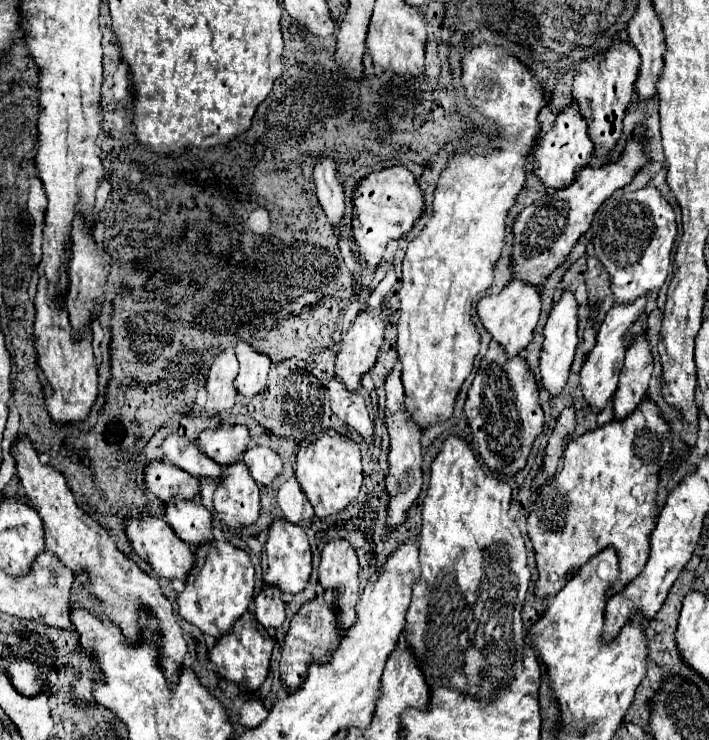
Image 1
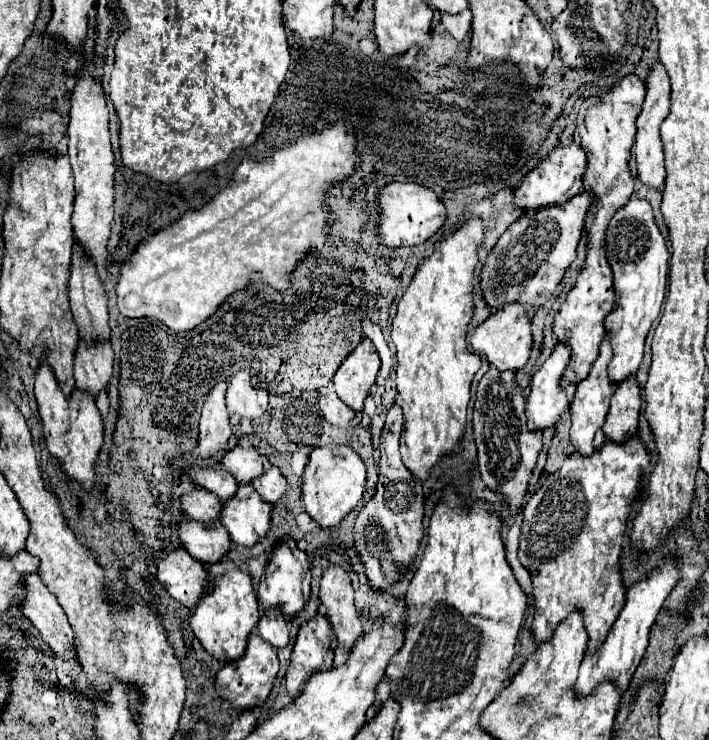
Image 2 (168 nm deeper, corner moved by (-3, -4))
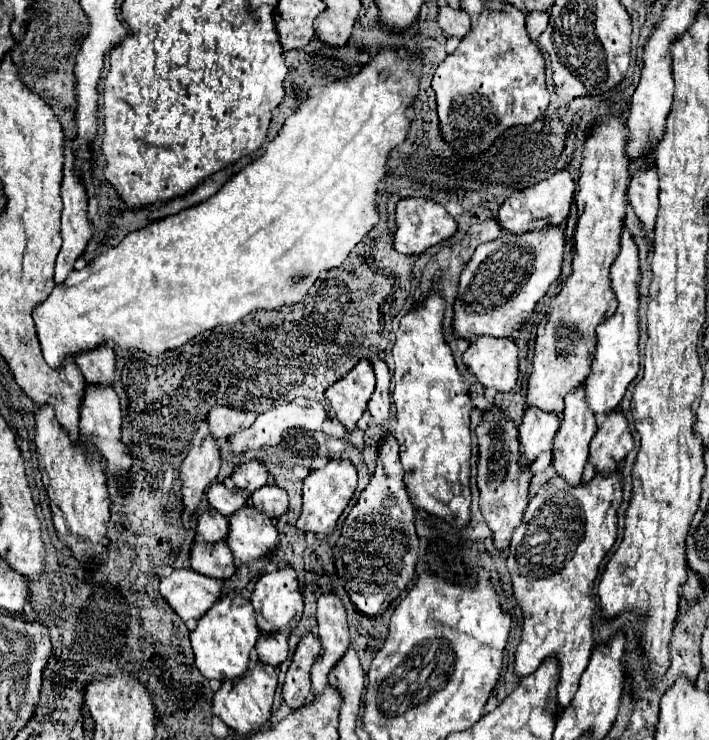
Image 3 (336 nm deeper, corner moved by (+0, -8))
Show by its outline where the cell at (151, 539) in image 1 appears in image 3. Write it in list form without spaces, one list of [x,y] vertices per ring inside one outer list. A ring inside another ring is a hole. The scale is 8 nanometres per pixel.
[[[174,570],[168,578],[160,580],[160,594],[168,600],[172,610],[186,622],[186,620],[198,620],[204,616],[222,596],[220,582],[208,576],[202,576],[194,570]]]

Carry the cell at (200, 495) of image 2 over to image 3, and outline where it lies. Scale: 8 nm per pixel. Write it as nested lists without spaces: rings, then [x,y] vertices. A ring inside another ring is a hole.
[[[214,508],[204,512],[198,518],[198,540],[204,540],[208,544],[216,544],[226,540],[228,536],[228,518],[220,516]]]

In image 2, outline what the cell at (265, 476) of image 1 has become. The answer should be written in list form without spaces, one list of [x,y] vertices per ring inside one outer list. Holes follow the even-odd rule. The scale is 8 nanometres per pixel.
[[[267,466],[263,470],[263,476],[257,476],[253,480],[253,486],[263,500],[277,502],[285,494],[287,482],[285,482],[285,476],[281,474],[281,470],[277,466]]]

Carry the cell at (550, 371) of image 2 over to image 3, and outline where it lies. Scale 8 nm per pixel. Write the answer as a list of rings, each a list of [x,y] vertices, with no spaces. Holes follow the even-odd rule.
[[[526,408],[522,426],[518,430],[520,456],[524,458],[526,464],[532,464],[542,452],[552,450],[552,440],[558,426],[558,416],[540,412],[538,408]]]

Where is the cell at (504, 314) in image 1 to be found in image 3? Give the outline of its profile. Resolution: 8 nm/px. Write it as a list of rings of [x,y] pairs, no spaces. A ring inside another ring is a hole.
[[[480,336],[462,356],[464,364],[484,388],[510,392],[518,378],[518,346],[512,340]]]

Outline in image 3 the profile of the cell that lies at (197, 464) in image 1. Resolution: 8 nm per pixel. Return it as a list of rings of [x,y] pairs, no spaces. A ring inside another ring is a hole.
[[[212,484],[208,488],[208,502],[212,508],[218,510],[218,514],[222,516],[232,516],[234,512],[238,512],[240,508],[246,506],[250,498],[250,492],[244,492],[240,488],[228,488],[226,484]]]

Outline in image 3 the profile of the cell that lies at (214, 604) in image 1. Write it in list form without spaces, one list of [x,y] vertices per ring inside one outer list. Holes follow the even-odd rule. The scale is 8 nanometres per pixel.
[[[226,594],[222,600],[212,606],[200,620],[198,628],[190,634],[192,652],[194,652],[194,666],[200,674],[208,680],[234,680],[240,678],[250,664],[250,652],[260,636],[254,608],[248,600],[238,594]]]

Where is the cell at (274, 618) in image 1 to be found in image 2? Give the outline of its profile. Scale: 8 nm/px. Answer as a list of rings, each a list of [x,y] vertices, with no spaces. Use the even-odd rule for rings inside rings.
[[[269,608],[257,624],[259,636],[269,642],[273,648],[287,646],[289,642],[289,628],[287,628],[287,618],[279,608]]]

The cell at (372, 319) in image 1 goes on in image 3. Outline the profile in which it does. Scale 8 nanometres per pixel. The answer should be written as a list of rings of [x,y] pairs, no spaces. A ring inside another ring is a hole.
[[[360,360],[342,380],[326,390],[326,400],[330,402],[340,424],[352,432],[360,420],[366,404],[374,392],[374,370],[368,360]]]

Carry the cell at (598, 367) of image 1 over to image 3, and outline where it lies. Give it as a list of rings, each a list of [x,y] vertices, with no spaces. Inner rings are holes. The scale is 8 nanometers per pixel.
[[[580,386],[574,394],[566,396],[566,408],[564,408],[564,418],[562,426],[554,436],[554,446],[552,446],[552,462],[554,470],[558,476],[562,476],[570,486],[580,484],[582,470],[588,462],[588,444],[596,432],[596,418],[592,412],[588,412],[588,406],[584,404],[584,386]]]

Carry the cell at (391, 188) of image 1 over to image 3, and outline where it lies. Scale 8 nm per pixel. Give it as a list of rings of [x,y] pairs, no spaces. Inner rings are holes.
[[[406,198],[400,200],[396,206],[396,232],[394,232],[394,248],[398,254],[404,256],[418,256],[426,252],[430,246],[448,240],[458,230],[456,220],[446,212],[444,206],[436,204],[434,200],[418,200]]]

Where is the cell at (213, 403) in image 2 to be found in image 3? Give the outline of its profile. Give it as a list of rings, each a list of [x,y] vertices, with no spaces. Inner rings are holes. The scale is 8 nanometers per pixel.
[[[204,420],[200,422],[200,428],[192,440],[192,448],[180,466],[180,482],[182,482],[180,494],[184,510],[188,514],[194,514],[198,510],[200,500],[206,488],[216,480],[218,470],[220,470],[220,452]]]

